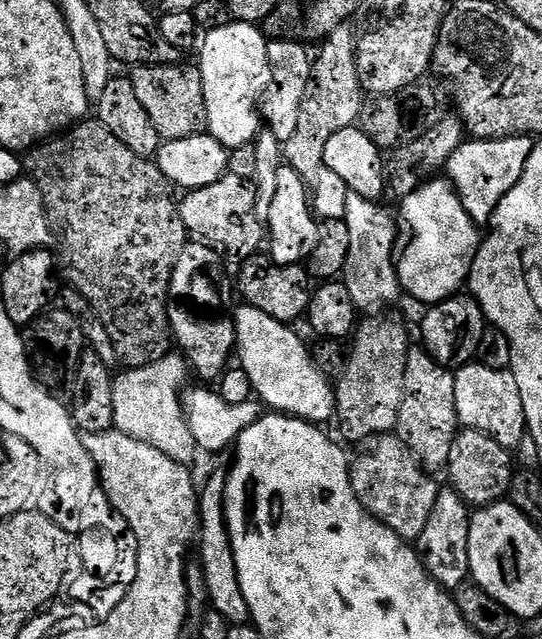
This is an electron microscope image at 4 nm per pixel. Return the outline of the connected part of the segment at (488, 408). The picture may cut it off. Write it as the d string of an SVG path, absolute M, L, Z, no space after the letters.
M480 361L460 368L455 374L455 409L458 424L462 428L483 433L510 449L516 449L524 439L526 442L523 397L519 393L519 381L515 381L512 370L489 368Z

